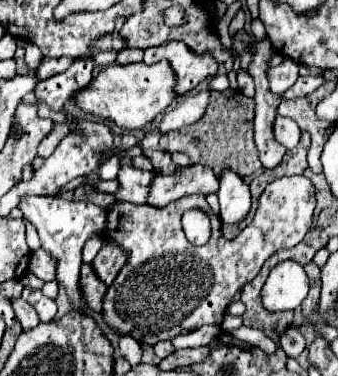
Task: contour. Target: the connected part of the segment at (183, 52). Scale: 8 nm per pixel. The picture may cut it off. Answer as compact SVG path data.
M171 40L171 44L161 44L159 48L147 48L145 50L145 62L153 64L167 58L171 62L171 68L177 76L175 92L185 94L193 90L197 84L201 84L207 78L213 78L219 62L211 56L211 52L191 52L187 44L181 40Z

